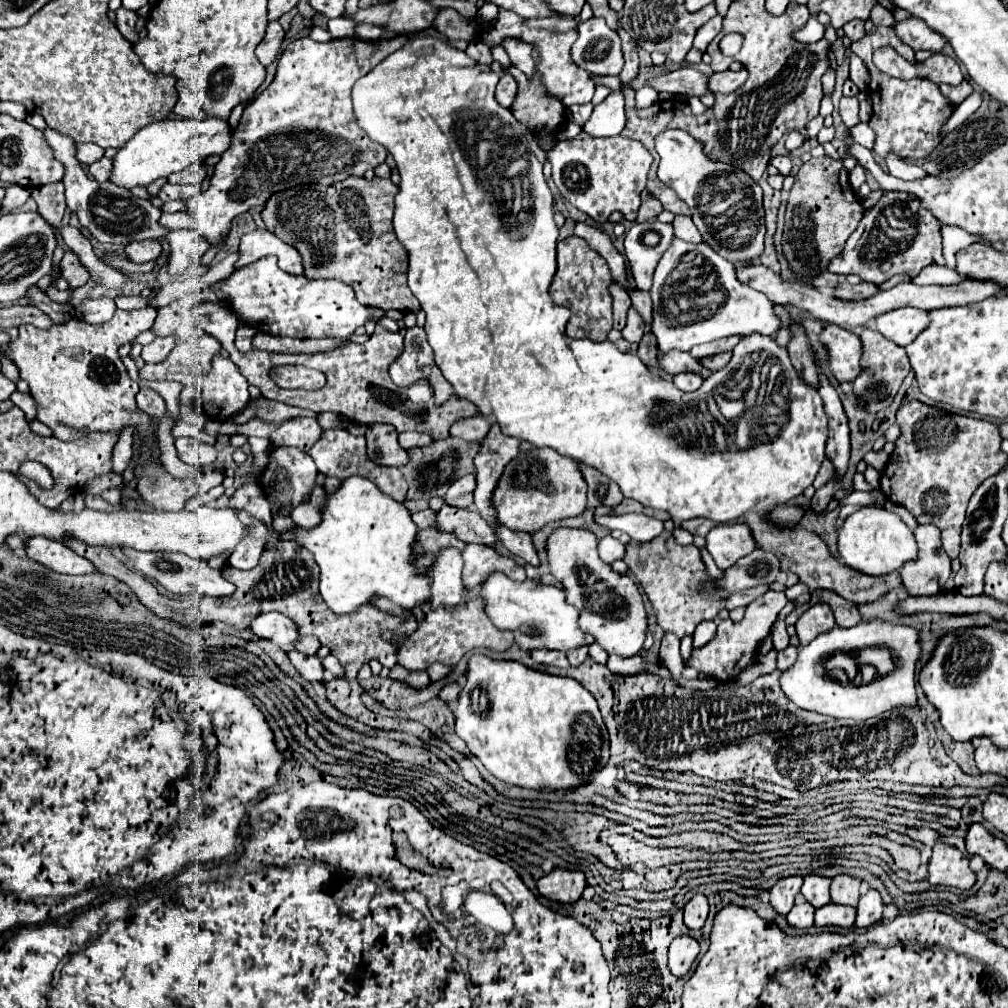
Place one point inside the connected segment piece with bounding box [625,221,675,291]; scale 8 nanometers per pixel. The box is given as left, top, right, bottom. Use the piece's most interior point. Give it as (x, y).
(643, 259)

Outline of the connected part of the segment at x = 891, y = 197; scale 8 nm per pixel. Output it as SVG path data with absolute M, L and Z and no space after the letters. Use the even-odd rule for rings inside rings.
M887 191L877 201L877 205L865 211L859 227L853 231L853 235L845 243L843 255L833 259L833 263L829 265L829 271L839 275L855 273L863 281L881 285L899 273L917 277L919 271L931 263L943 265L939 219L931 211L925 211L921 203L913 199L913 195L903 191ZM885 261L891 263L891 269L887 273L881 273L879 265Z

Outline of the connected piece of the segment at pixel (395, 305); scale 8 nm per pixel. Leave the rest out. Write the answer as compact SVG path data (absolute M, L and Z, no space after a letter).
M349 177L329 187L297 185L271 195L261 211L261 217L271 233L279 235L285 243L291 243L301 253L305 275L309 279L333 277L349 283L357 295L357 301L361 301L363 305L373 305L383 311L399 309L415 313L419 309L419 301L407 287L407 251L397 241L391 225L395 191L397 185L393 185L391 179L381 177L373 177L371 181L367 181L365 177Z

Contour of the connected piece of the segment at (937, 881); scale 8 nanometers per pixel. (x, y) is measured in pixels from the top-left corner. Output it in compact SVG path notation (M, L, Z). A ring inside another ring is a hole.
M935 843L927 879L931 885L969 889L975 883L975 873L969 867L969 859L957 847Z

